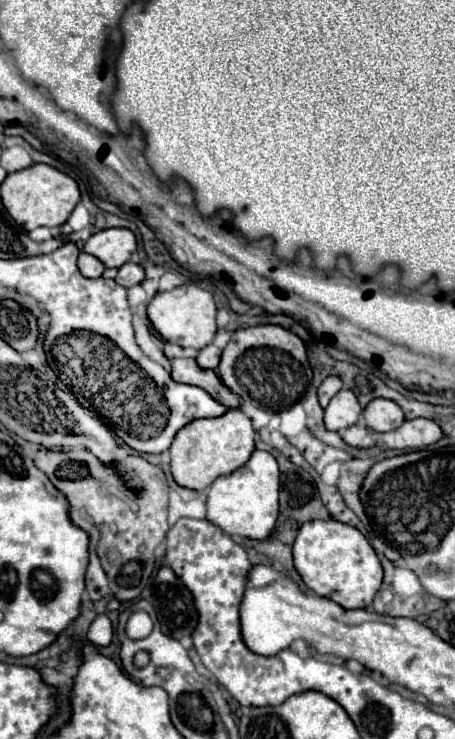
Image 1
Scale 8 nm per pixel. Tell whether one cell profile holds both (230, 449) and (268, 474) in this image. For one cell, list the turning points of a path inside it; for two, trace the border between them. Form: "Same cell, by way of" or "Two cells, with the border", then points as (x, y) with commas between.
Two cells, with the border (206, 492), (218, 476), (232, 474), (234, 470), (244, 466), (257, 447)

